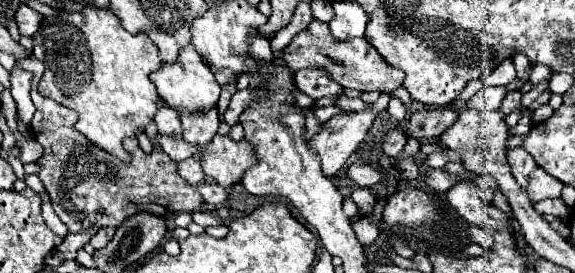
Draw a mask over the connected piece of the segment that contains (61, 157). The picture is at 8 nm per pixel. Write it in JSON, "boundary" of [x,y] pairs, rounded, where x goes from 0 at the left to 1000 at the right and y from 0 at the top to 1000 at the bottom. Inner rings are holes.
{"boundary":[[[54,209],[30,223],[30,238],[59,275],[56,370],[63,385],[63,421],[52,465],[59,509],[77,538],[77,568],[66,590],[73,612],[66,648],[87,707],[97,788],[122,853],[146,853],[157,832],[205,832],[216,802],[240,773],[264,773],[268,788],[292,795],[317,773],[337,780],[351,766],[351,714],[310,641],[310,604],[292,582],[285,553],[268,546],[264,560],[250,560],[240,509],[219,509],[219,553],[226,568],[223,597],[174,553],[174,538],[153,524],[153,509],[132,480],[129,458],[136,436],[125,399],[66,348],[63,311],[77,264],[75,231]]]}

